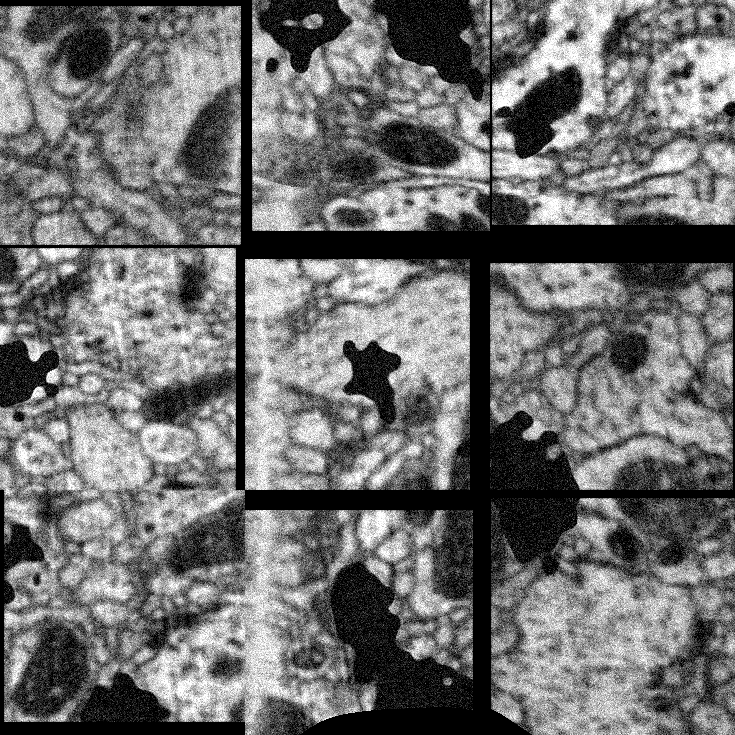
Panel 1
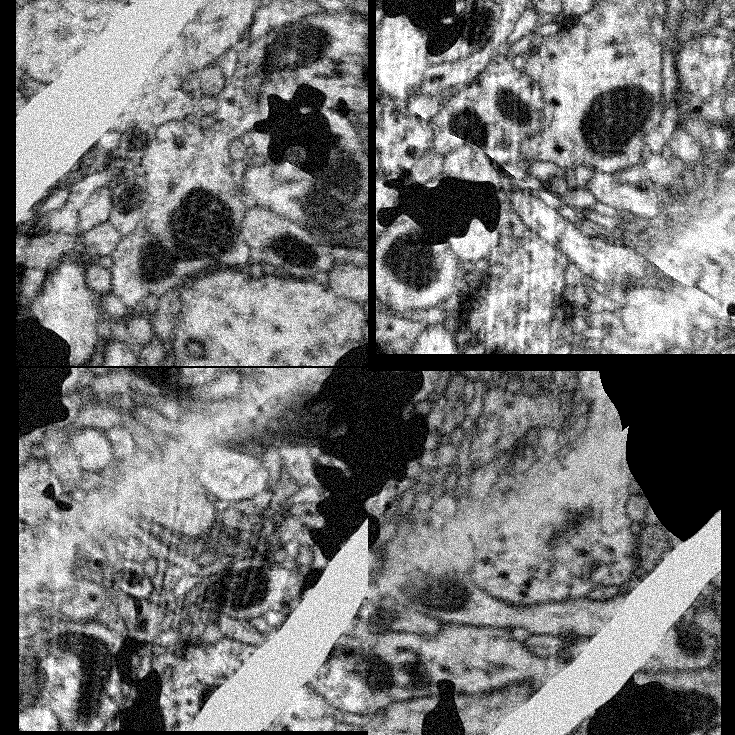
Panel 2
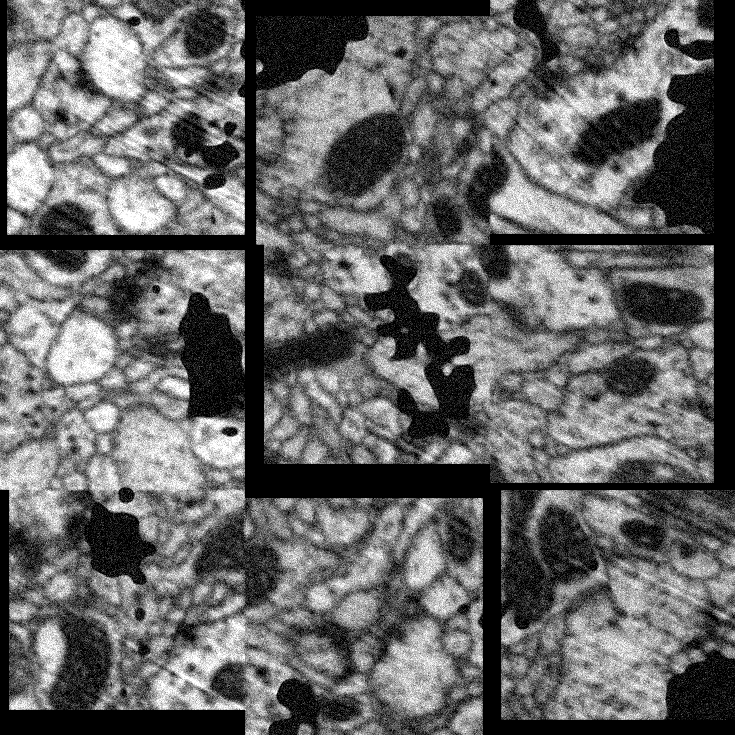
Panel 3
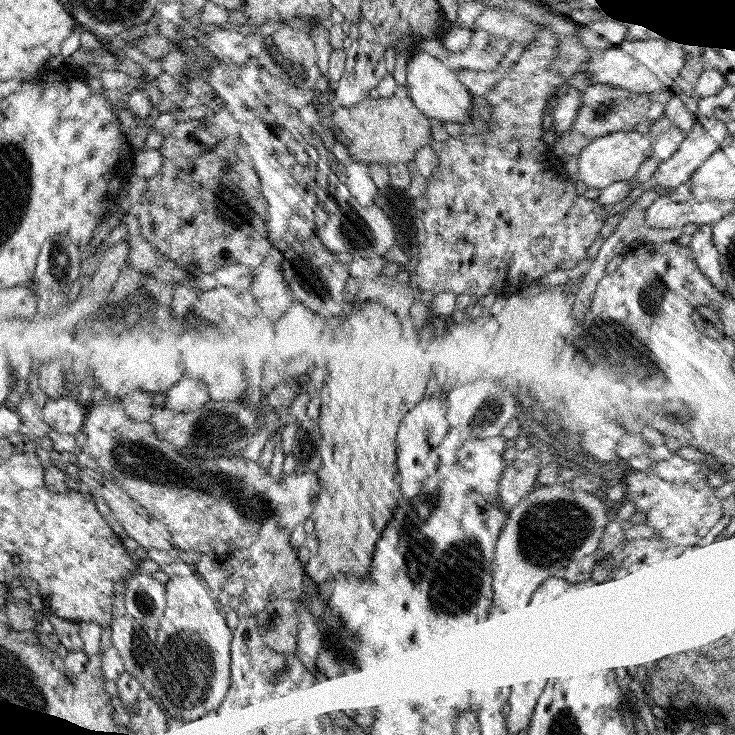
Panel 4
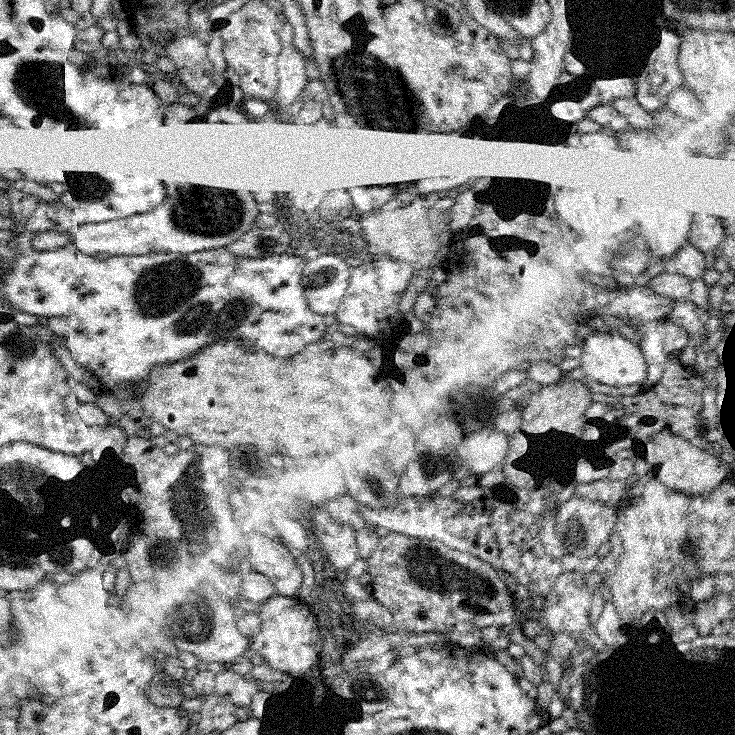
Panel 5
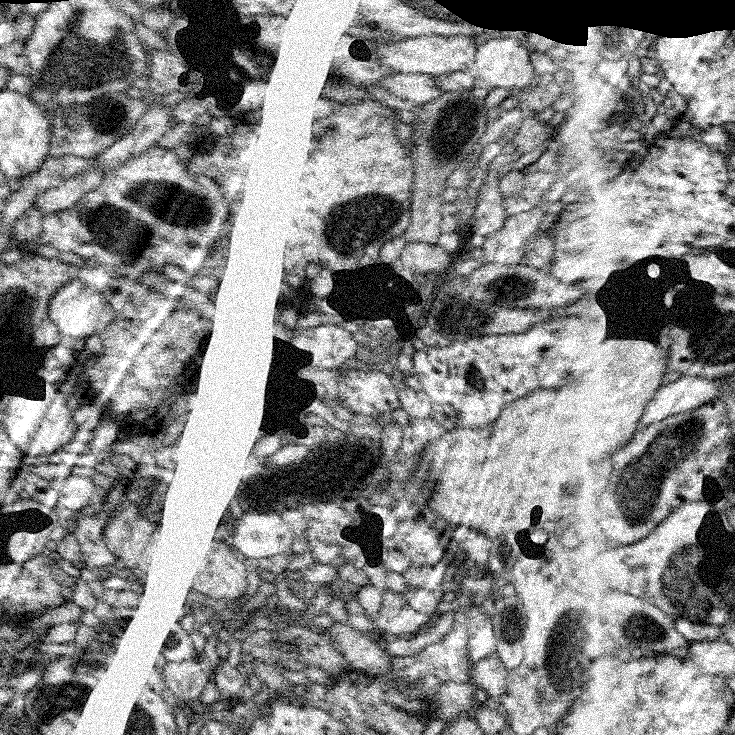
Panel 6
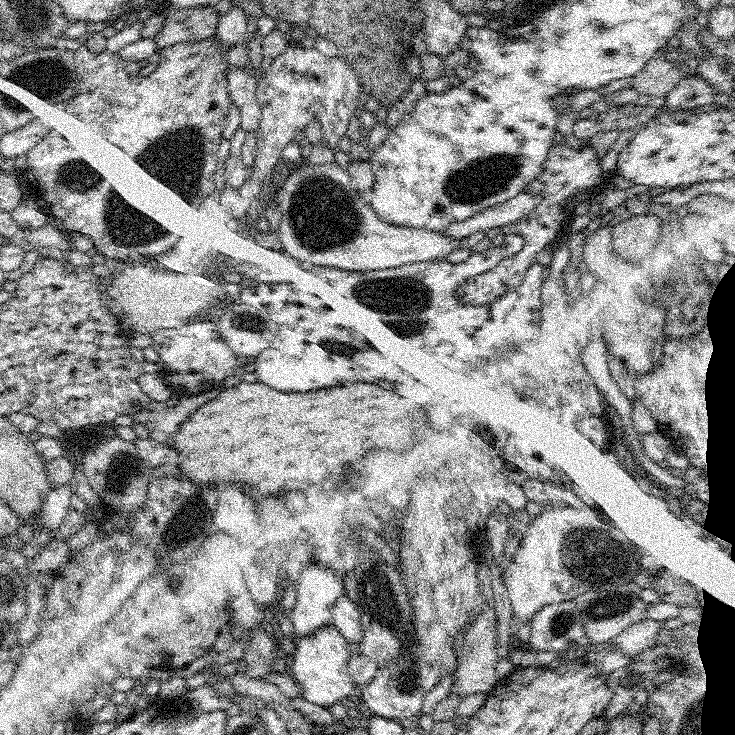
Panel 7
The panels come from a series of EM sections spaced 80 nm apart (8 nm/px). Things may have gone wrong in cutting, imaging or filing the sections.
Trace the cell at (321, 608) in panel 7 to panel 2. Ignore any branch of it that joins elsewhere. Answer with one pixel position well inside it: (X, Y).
(96, 210)

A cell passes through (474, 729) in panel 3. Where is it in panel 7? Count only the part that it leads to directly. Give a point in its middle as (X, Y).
(385, 734)

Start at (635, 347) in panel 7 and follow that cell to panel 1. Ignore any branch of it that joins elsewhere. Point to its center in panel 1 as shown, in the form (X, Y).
(725, 319)

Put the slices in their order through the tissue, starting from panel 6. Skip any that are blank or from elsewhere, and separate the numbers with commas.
6, 2, 3, 1, 5, 4, 7

